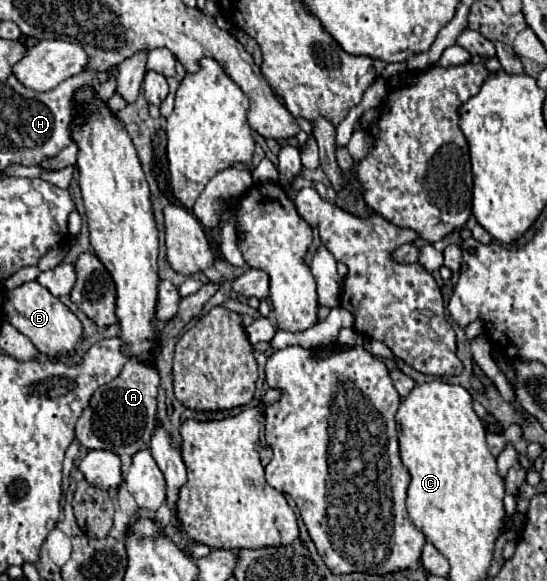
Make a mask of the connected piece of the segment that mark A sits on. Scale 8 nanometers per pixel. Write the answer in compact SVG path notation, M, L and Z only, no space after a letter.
M130 357L122 373L100 387L90 405L82 411L76 423L76 437L84 449L106 449L116 455L134 455L138 449L146 447L150 433L156 423L156 393L158 393L158 371L156 365L142 363Z

